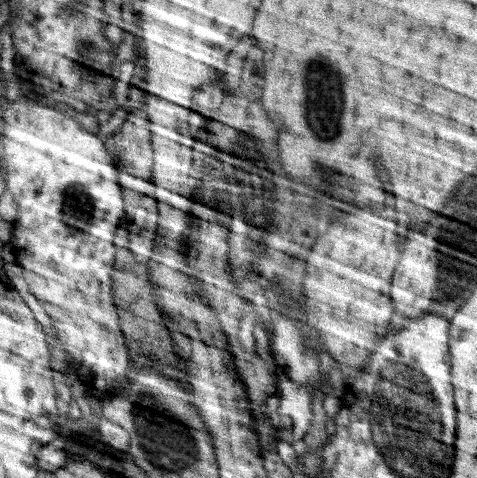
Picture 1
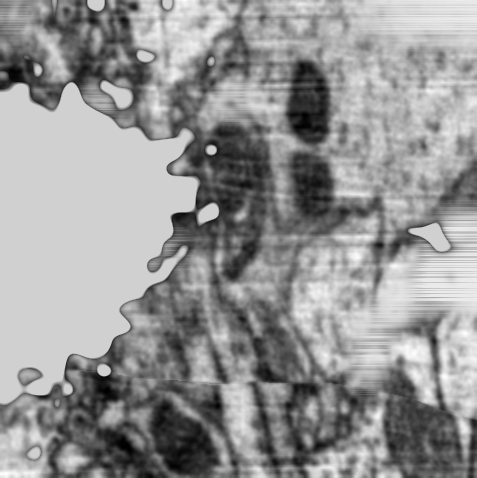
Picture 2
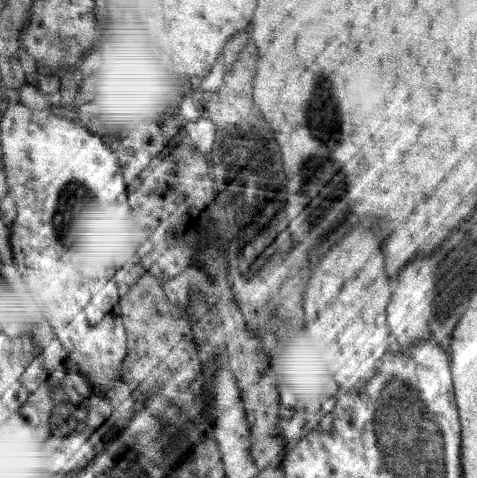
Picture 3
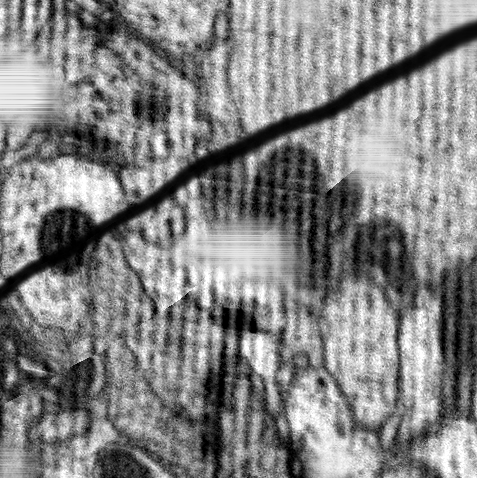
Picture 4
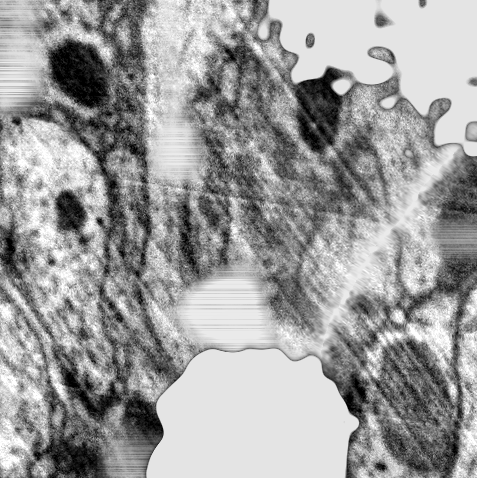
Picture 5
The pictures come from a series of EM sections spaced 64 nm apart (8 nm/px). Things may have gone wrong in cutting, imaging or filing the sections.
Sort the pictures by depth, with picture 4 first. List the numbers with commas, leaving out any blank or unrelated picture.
4, 3, 2, 1, 5

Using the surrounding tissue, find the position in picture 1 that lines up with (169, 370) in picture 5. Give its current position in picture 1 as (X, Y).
(175, 360)

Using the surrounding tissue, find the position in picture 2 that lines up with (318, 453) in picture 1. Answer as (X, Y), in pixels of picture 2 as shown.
(333, 455)

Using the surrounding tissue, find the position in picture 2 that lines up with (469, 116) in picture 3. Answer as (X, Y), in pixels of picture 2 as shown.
(454, 114)

